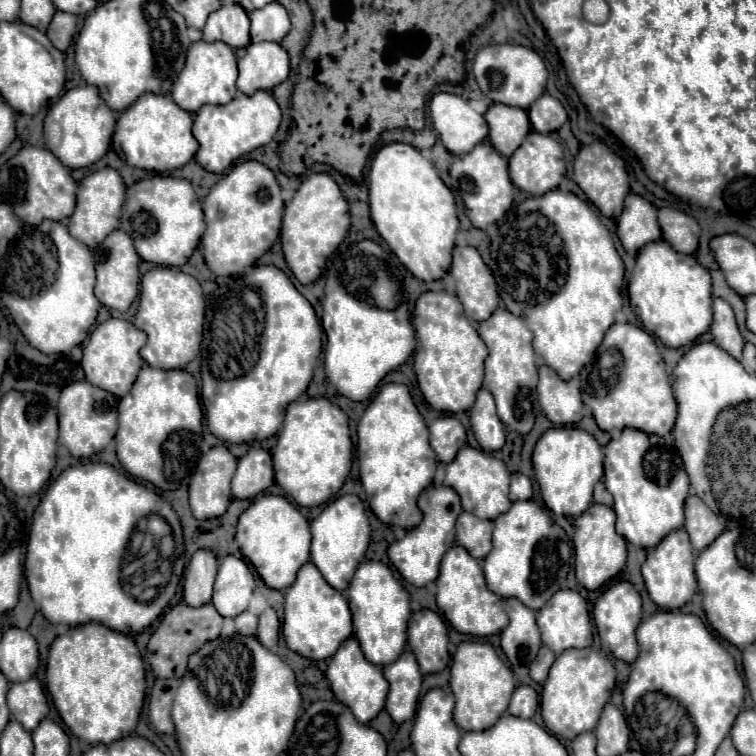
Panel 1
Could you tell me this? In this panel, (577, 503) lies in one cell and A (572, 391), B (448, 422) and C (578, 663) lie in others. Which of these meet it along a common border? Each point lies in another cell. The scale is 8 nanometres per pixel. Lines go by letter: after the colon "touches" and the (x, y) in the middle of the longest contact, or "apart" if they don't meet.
A: touches (564, 425)
B: apart
C: apart

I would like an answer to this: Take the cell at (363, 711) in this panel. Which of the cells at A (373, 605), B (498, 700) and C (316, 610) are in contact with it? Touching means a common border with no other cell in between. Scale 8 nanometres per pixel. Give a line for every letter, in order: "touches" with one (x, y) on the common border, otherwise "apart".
A: touches (363, 653)
B: apart
C: touches (339, 646)

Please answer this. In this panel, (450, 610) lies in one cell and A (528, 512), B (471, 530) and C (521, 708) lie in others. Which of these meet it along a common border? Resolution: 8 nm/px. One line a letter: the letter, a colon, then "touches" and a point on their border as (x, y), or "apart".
A: touches (487, 584)
B: touches (468, 552)
C: apart

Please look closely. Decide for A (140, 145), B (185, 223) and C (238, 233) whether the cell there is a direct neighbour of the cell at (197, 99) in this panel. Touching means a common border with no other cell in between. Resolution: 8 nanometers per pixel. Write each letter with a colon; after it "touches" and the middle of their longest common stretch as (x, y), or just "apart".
A: touches (179, 105)
B: apart
C: apart

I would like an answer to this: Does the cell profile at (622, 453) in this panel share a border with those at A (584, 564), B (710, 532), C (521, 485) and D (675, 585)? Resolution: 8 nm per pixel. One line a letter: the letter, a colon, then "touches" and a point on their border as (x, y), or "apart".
A: touches (614, 524)
B: touches (684, 508)
C: apart
D: touches (664, 537)

